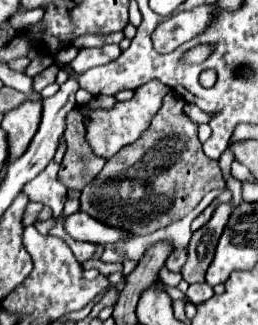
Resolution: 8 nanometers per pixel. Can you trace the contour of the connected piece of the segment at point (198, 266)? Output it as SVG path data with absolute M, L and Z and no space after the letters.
M227 148L223 152L223 156L219 158L219 168L223 172L223 178L227 182L227 188L233 192L233 200L227 202L227 204L219 204L215 214L211 216L211 220L199 228L193 236L191 236L191 242L189 242L189 248L187 248L187 262L181 270L183 274L183 280L187 284L195 284L195 282L205 282L205 270L209 268L211 260L213 260L213 252L217 248L217 242L219 242L219 236L223 234L223 228L227 226L227 220L231 218L233 210L241 204L241 182L237 182L233 176L231 176L231 164L233 164L233 154L231 150Z

